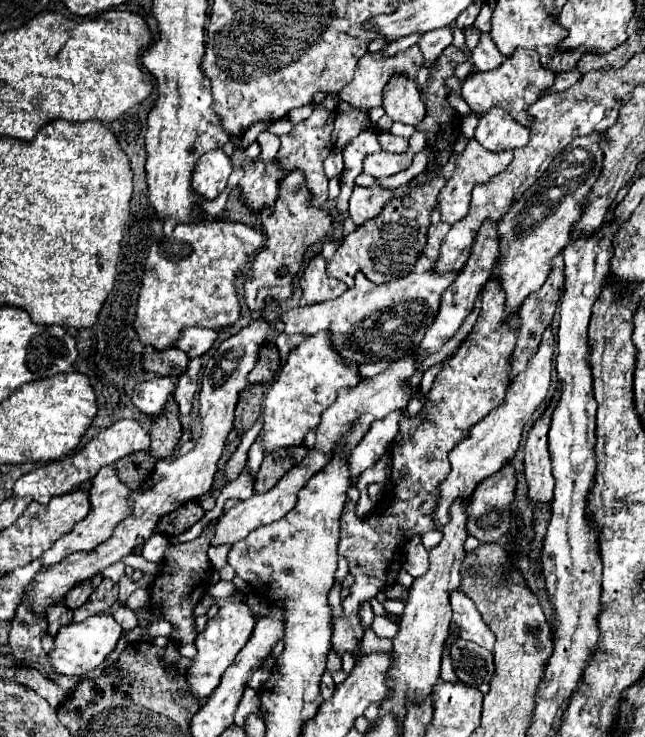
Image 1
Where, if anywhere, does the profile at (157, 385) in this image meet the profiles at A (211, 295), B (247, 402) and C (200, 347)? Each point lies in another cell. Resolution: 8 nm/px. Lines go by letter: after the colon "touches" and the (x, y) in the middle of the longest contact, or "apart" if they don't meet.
A: touches (162, 376)
B: apart
C: apart

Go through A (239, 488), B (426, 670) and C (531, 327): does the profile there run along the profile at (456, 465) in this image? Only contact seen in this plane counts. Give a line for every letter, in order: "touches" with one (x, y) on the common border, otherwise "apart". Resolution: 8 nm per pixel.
A: apart
B: touches (450, 509)
C: touches (533, 354)

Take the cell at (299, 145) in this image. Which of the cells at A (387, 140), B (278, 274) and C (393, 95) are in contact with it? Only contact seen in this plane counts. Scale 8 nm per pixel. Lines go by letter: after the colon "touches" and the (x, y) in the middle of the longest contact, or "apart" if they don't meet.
A: apart
B: touches (305, 187)
C: apart

